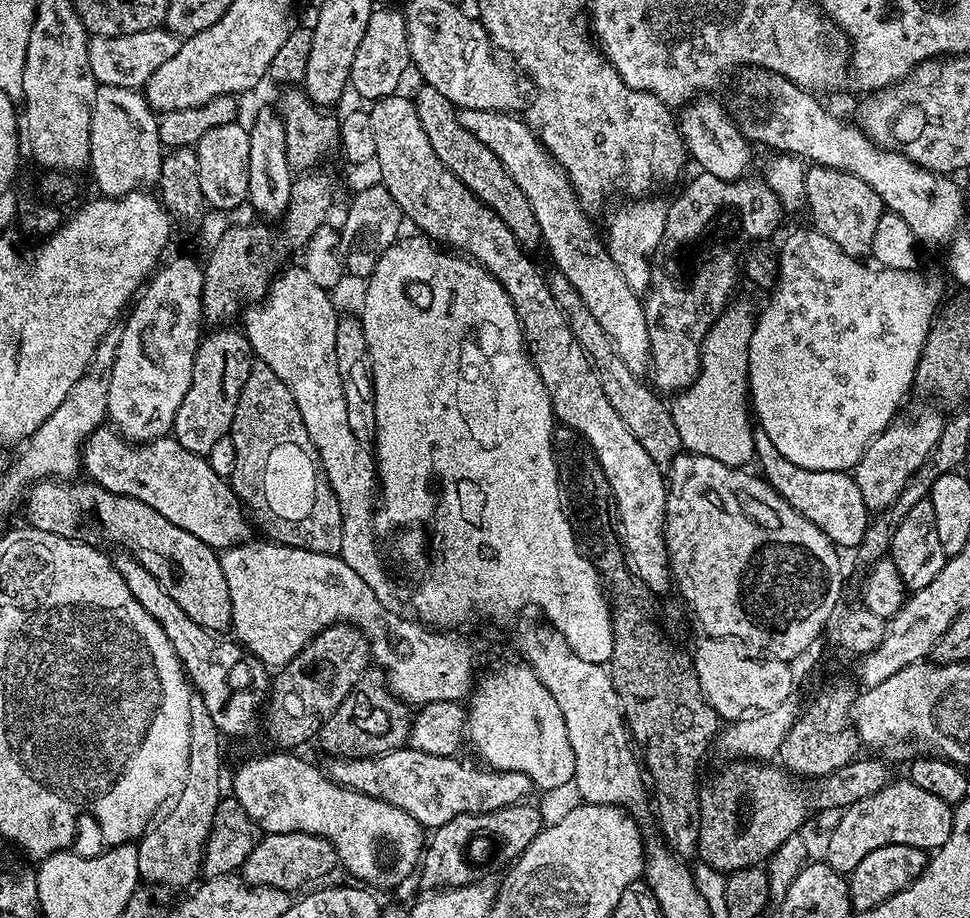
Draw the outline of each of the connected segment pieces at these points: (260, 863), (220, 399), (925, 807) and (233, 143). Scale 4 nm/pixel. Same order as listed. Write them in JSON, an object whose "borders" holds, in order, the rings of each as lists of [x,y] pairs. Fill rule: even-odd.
{"borders":[[[[269,832],[257,839],[250,858],[246,858],[242,869],[245,884],[257,888],[277,888],[295,894],[299,888],[319,885],[332,871],[337,871],[336,851],[331,842],[321,836],[305,832]],[[307,884],[312,884],[308,885]]],[[[232,326],[217,328],[220,328],[217,332],[209,336],[207,333],[201,339],[194,358],[190,390],[186,390],[182,406],[178,406],[178,414],[172,423],[171,435],[186,446],[186,450],[197,454],[208,453],[218,438],[231,433],[234,410],[254,363],[254,353],[243,331],[236,329],[235,332]]],[[[907,778],[893,779],[891,784],[870,798],[852,804],[839,813],[840,821],[828,836],[828,856],[826,863],[841,874],[851,874],[854,866],[881,846],[914,846],[925,850],[942,847],[950,838],[953,805],[942,802],[935,794],[914,786]]],[[[240,122],[226,126],[214,126],[214,130],[202,134],[196,145],[198,158],[198,178],[202,185],[204,203],[209,209],[217,208],[220,212],[228,212],[231,208],[242,205],[248,198],[250,186],[250,131]]]]}

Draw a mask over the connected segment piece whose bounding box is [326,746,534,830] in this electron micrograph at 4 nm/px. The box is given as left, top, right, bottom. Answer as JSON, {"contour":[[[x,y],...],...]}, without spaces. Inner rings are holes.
{"contour":[[[407,746],[395,748],[371,760],[331,761],[327,775],[341,788],[352,788],[394,806],[406,810],[425,829],[441,828],[459,816],[476,816],[479,812],[497,812],[515,804],[525,803],[534,792],[532,779],[521,772],[497,772],[479,763],[471,764],[456,756],[422,754]]]}

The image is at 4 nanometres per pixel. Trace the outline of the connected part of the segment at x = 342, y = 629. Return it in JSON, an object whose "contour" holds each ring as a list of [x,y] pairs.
{"contour":[[[335,624],[333,628],[328,628],[314,637],[300,651],[299,656],[271,677],[270,695],[262,712],[262,728],[264,724],[269,738],[276,743],[275,747],[280,750],[300,750],[296,748],[302,747],[307,740],[315,741],[330,714],[334,714],[334,710],[342,706],[342,702],[356,689],[357,684],[365,679],[367,672],[364,671],[367,670],[368,664],[370,668],[371,660],[372,651],[368,649],[367,638],[350,624]]]}

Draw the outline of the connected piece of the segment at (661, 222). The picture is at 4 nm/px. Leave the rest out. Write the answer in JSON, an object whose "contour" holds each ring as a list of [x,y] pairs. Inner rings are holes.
{"contour":[[[636,198],[625,208],[617,210],[606,232],[606,243],[610,258],[622,270],[622,278],[626,278],[626,286],[637,294],[644,294],[654,283],[654,257],[659,253],[664,241],[668,204],[652,198]]]}

